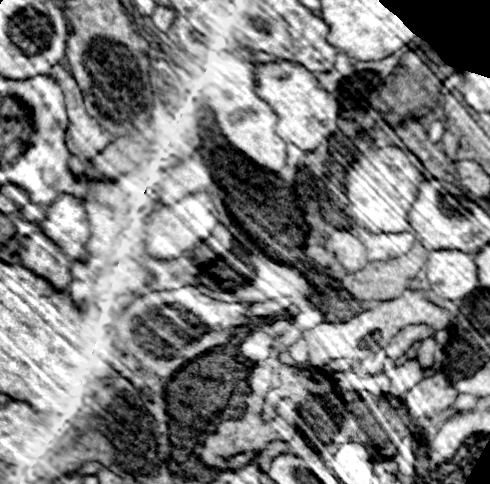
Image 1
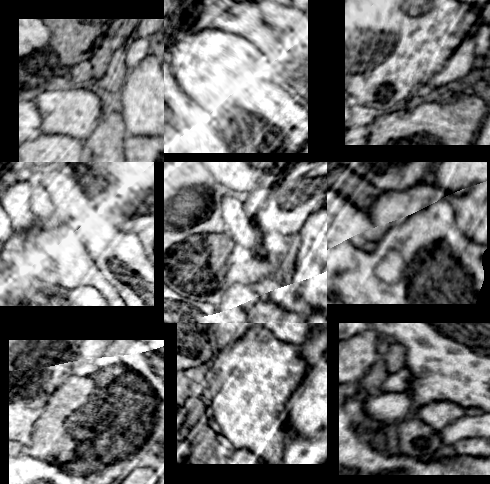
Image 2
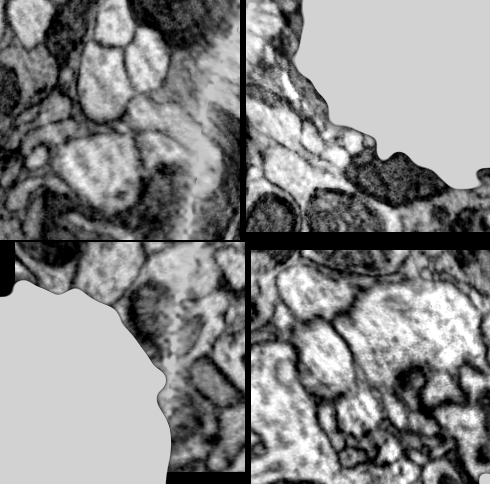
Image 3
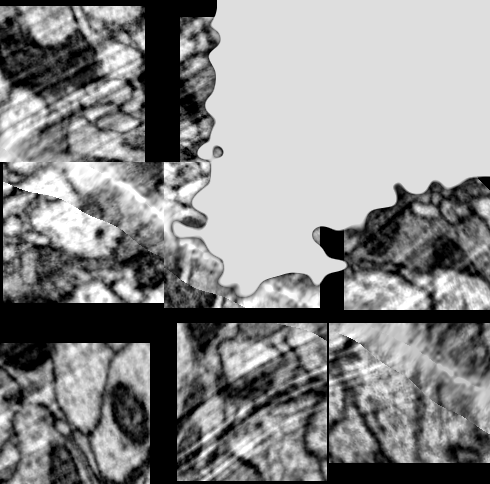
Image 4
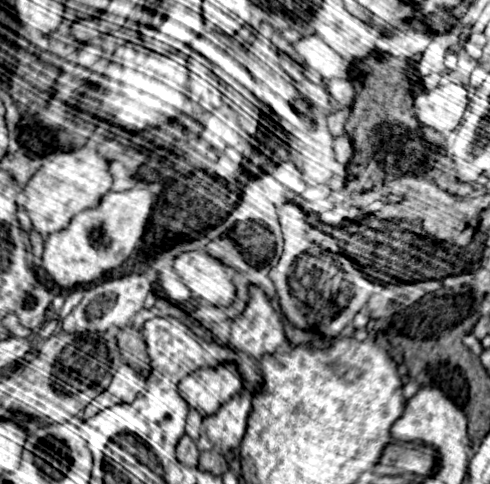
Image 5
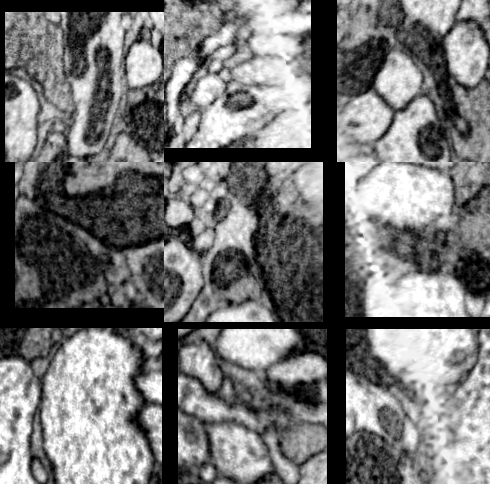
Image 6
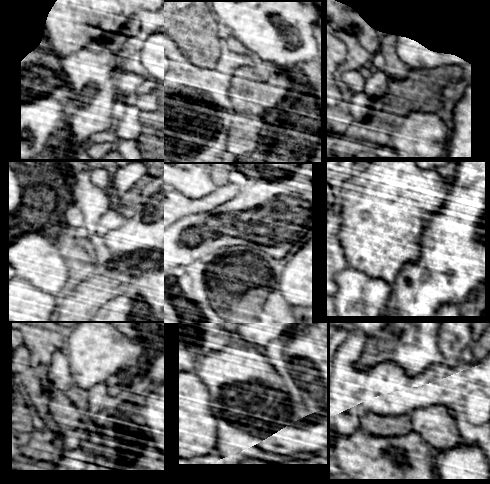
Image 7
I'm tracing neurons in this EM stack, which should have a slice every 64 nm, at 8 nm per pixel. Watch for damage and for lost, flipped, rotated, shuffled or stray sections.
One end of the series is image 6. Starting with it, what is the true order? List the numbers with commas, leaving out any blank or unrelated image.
6, 1, 5, 4, 3, 2, 7

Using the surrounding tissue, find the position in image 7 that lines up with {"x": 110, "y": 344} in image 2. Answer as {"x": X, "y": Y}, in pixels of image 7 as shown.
{"x": 212, "y": 174}

